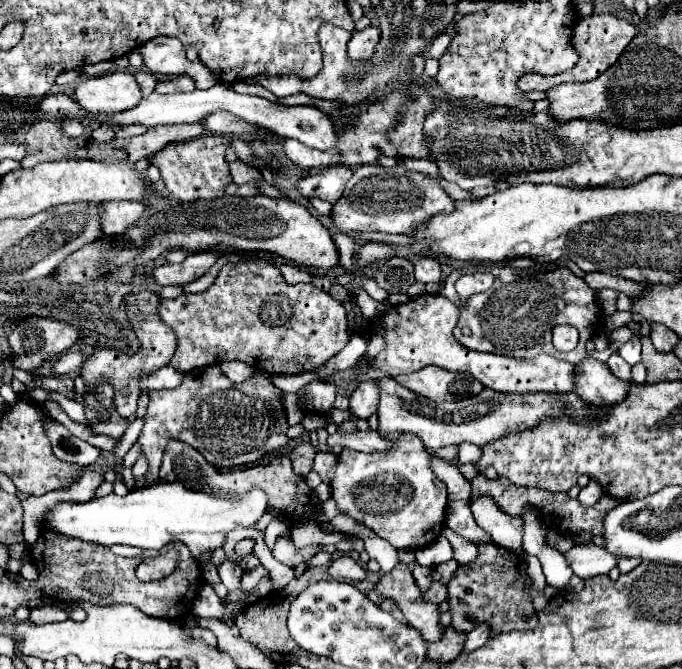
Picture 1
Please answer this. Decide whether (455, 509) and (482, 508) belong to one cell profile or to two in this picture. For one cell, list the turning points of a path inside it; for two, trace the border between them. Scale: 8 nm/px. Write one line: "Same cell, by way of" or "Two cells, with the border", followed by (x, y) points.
Two cells, with the border (469, 503), (476, 523), (480, 526), (480, 529), (488, 533), (494, 543)

